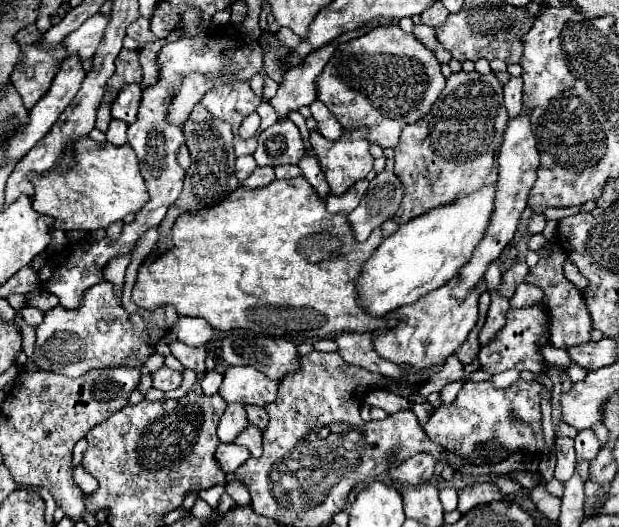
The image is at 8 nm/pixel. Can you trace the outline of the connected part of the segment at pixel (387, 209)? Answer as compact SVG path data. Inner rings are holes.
M384 170L376 174L376 178L370 180L368 192L362 196L358 208L348 214L356 240L364 242L374 228L378 228L388 218L394 218L402 196L404 188L394 172Z

